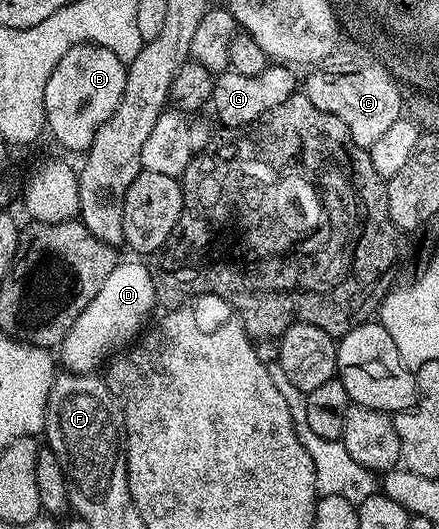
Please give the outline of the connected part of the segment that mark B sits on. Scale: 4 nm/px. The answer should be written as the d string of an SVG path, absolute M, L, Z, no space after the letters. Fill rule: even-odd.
M81 42L79 46L68 48L56 64L56 68L48 76L48 84L44 88L44 112L46 113L45 129L66 150L85 152L90 149L92 140L100 128L116 112L116 104L120 104L120 96L124 96L127 63L121 62L108 48L96 42Z

